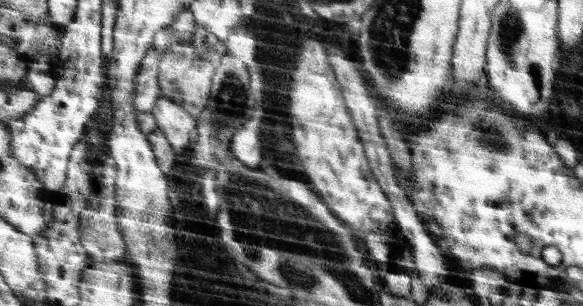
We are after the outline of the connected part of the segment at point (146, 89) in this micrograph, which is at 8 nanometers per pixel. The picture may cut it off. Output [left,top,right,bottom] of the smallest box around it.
[132,49,163,112]

